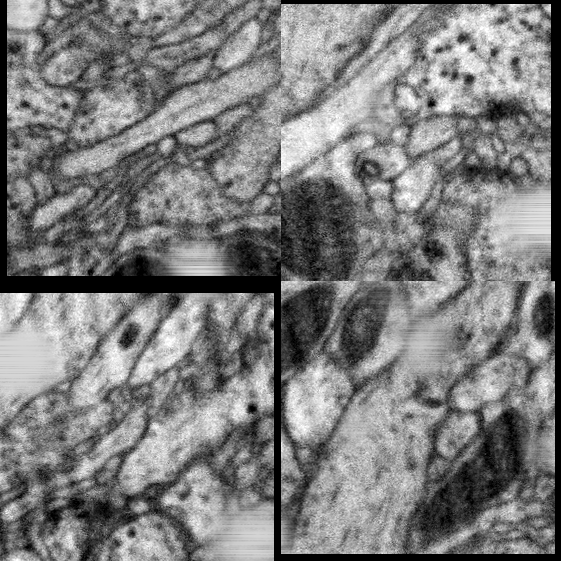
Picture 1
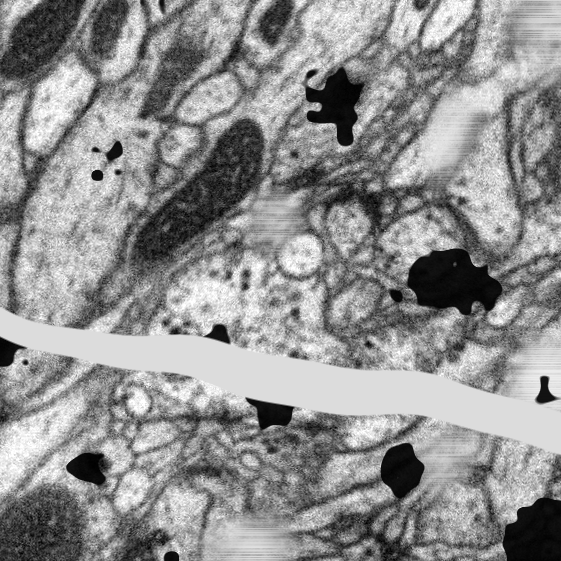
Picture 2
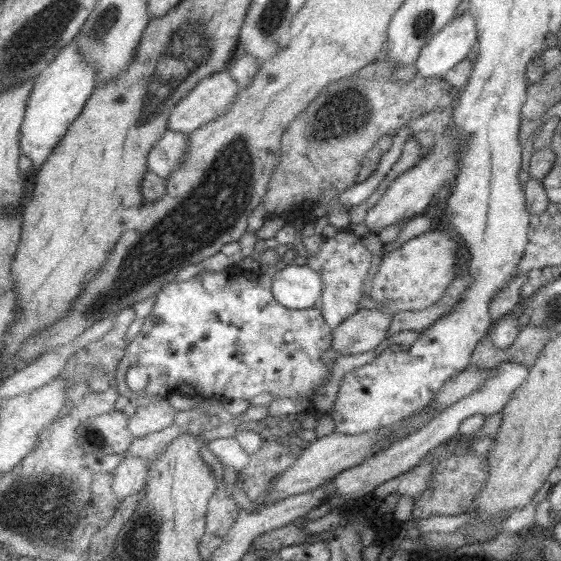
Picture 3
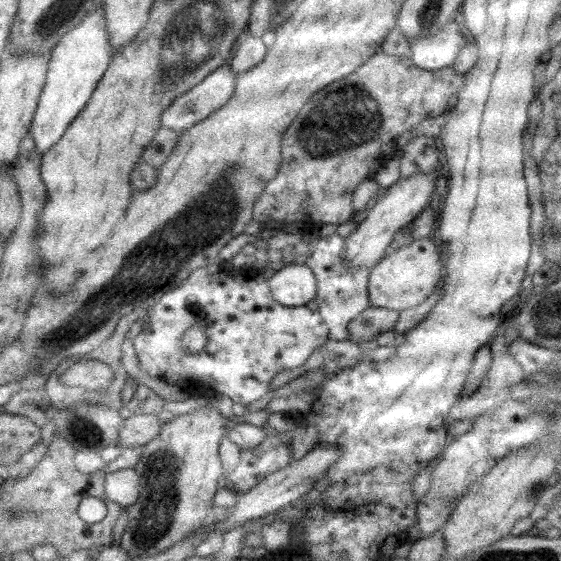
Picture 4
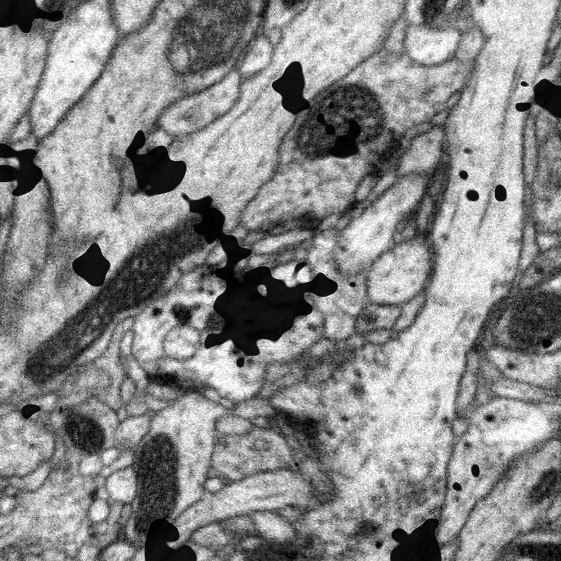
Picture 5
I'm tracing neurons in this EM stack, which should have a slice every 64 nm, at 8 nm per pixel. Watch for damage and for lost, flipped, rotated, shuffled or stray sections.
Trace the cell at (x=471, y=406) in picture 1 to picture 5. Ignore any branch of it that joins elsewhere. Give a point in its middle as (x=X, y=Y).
(x=199, y=112)

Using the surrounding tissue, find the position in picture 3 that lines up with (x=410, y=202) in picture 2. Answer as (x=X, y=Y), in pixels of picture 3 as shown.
(x=413, y=227)

